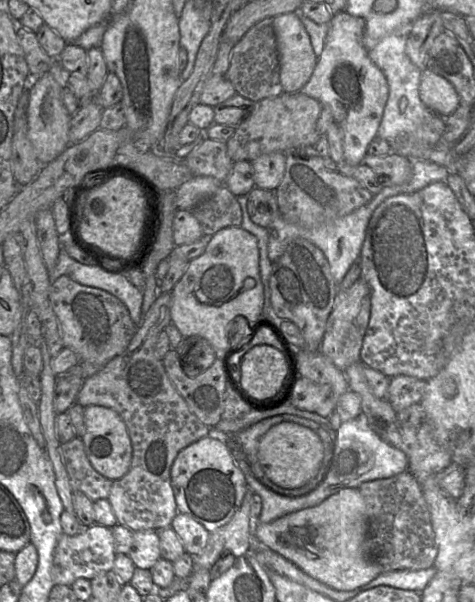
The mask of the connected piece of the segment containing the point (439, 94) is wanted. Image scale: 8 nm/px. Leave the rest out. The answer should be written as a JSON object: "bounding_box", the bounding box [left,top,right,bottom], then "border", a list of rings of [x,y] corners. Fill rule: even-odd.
{"bounding_box":[419,68,459,117],"border":[[[427,68],[421,72],[419,94],[422,102],[442,117],[449,116],[459,106],[459,96],[454,86]]]}

